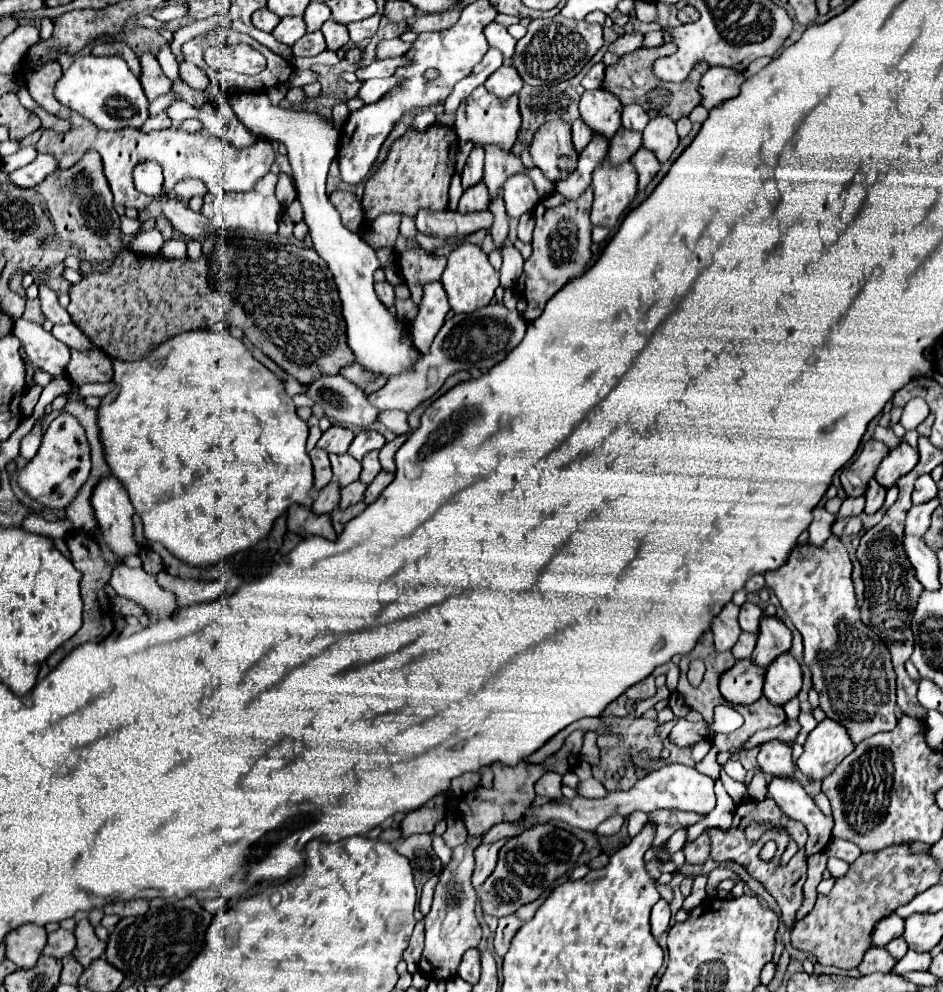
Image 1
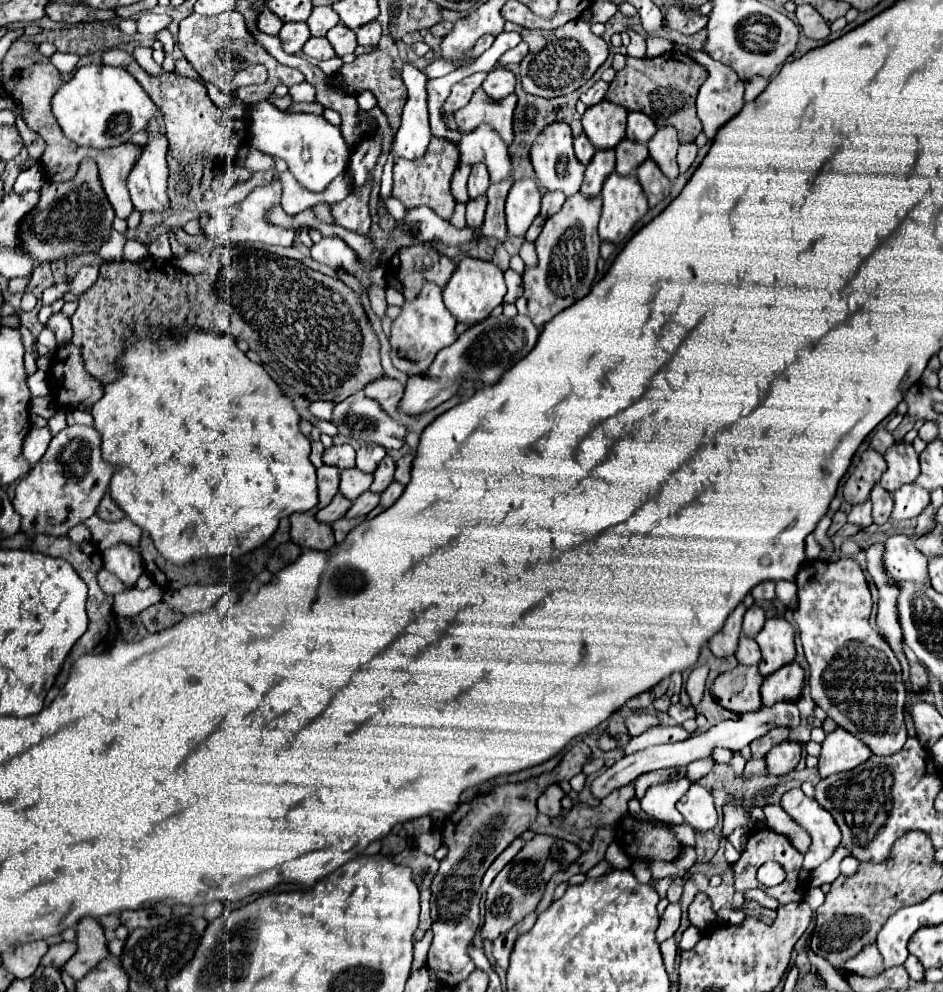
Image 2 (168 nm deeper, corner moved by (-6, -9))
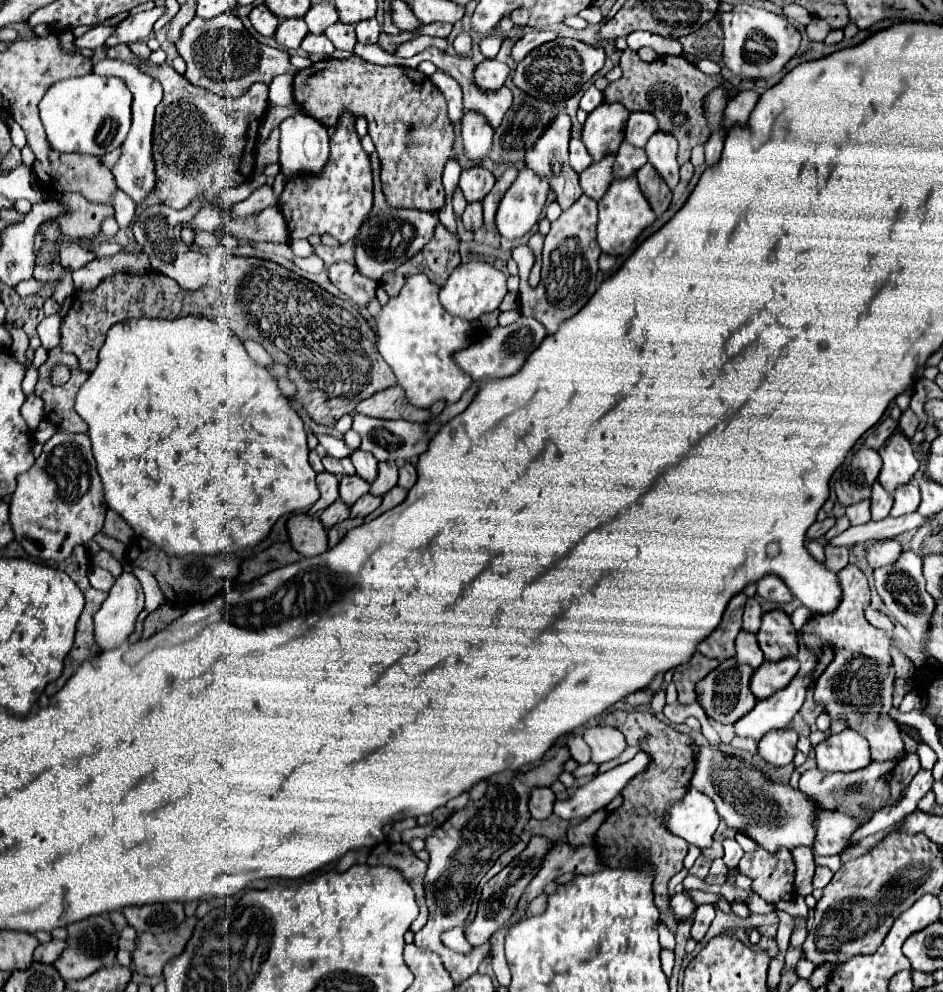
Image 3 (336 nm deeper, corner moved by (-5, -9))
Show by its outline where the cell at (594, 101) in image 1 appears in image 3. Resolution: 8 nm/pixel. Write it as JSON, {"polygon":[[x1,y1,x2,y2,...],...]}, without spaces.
{"polygon":[[601,103,587,115,583,125,583,143,595,161,609,153,617,153,623,143,627,117,629,111,619,103]]}

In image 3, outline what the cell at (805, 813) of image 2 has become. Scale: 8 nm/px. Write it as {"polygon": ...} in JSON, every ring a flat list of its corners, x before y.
{"polygon":[[817,809,813,815,813,829,817,833,813,843,815,857,841,853,843,847,849,843,851,833,859,827,853,817,845,817,837,811]]}

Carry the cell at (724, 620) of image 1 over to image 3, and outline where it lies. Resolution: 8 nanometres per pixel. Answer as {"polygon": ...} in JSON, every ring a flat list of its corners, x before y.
{"polygon":[[743,593,735,595,729,601,721,625,697,647,705,657,719,659,719,661,735,657,735,637,741,631,741,615,743,615,745,601,747,597]]}

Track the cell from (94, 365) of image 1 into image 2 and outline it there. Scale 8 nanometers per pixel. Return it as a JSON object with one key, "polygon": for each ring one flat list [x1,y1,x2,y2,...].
{"polygon":[[72,343,58,347,48,375,54,405,62,405,66,409,84,409,92,407,102,397,102,383,84,371,80,349]]}

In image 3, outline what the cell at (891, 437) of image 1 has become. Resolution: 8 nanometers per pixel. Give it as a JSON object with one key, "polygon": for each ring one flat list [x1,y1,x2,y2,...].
{"polygon":[[891,417,879,421,879,423,869,431,869,435,867,435,867,439,865,439,865,447,879,451,881,445,891,437,891,433,893,433,895,427,897,427,897,421,893,421]]}

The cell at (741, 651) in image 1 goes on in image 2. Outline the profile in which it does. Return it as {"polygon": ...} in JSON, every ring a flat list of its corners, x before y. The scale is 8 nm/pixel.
{"polygon":[[740,637,740,645,736,651,736,659,740,665,758,665,760,663,760,647,750,637]]}

